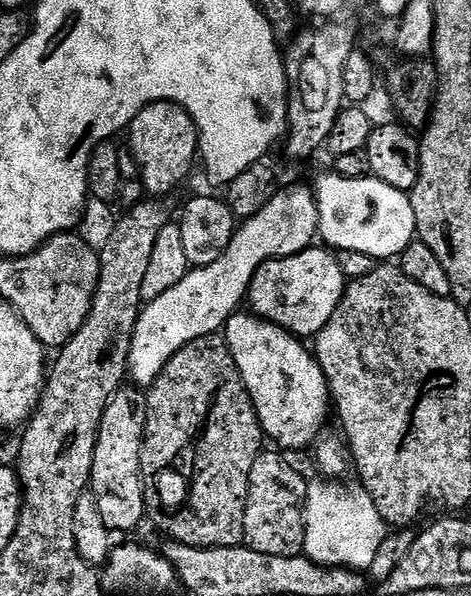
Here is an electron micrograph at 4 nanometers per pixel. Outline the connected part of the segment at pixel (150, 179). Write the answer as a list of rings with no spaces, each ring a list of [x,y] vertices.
[[[154,102],[151,106],[146,106],[130,122],[128,135],[130,134],[130,143],[128,149],[138,165],[138,176],[142,179],[142,188],[147,195],[155,199],[165,199],[165,194],[170,194],[186,177],[190,174],[190,165],[195,165],[199,157],[198,152],[198,129],[188,116],[188,112],[182,106],[177,106],[175,102]]]

